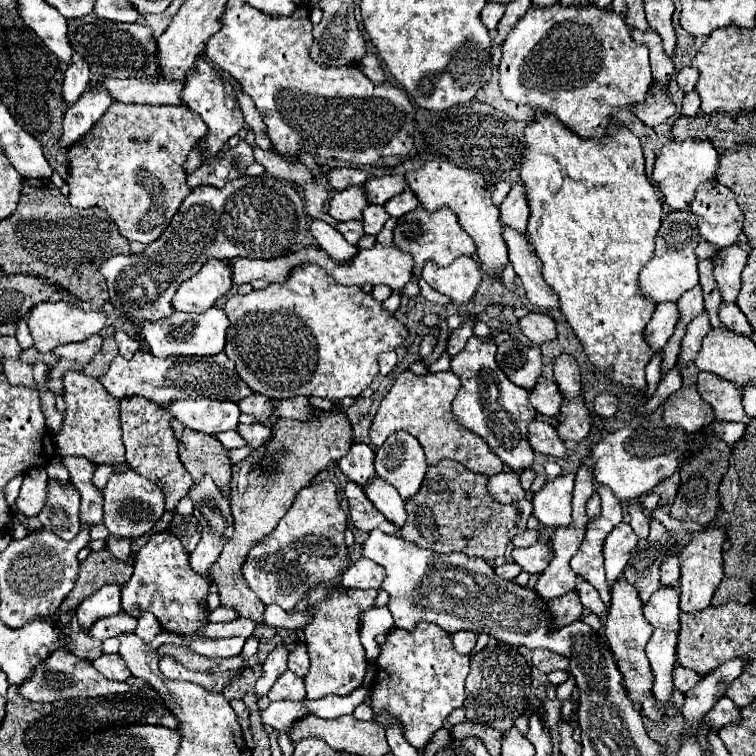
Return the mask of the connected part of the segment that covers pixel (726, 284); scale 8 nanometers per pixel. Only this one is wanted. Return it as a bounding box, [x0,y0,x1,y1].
[712,244,748,302]

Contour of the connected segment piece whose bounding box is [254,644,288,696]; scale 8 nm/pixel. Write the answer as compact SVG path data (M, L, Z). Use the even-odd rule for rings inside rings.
M284 644L276 646L276 648L268 654L266 662L262 664L262 676L258 678L256 688L254 688L258 696L266 696L268 690L272 688L272 684L276 682L276 678L286 672L286 656L288 656L288 650L286 650Z

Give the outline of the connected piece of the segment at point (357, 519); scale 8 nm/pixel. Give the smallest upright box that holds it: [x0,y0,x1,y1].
[344,482,398,534]

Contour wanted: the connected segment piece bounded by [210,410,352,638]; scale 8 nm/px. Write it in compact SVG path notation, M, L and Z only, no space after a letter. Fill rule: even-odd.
M340 410L318 412L318 418L312 418L308 422L280 418L280 424L272 428L272 434L272 440L268 440L262 448L252 450L246 460L234 464L230 496L234 536L224 544L224 550L218 562L212 566L210 576L210 580L220 588L222 606L232 606L240 616L258 622L258 628L254 632L256 638L274 638L276 630L262 624L264 604L242 580L244 576L240 572L240 564L244 564L248 548L252 548L256 540L262 540L276 528L280 518L292 506L298 490L308 486L312 478L322 472L332 460L340 460L352 446L352 428L348 418Z

